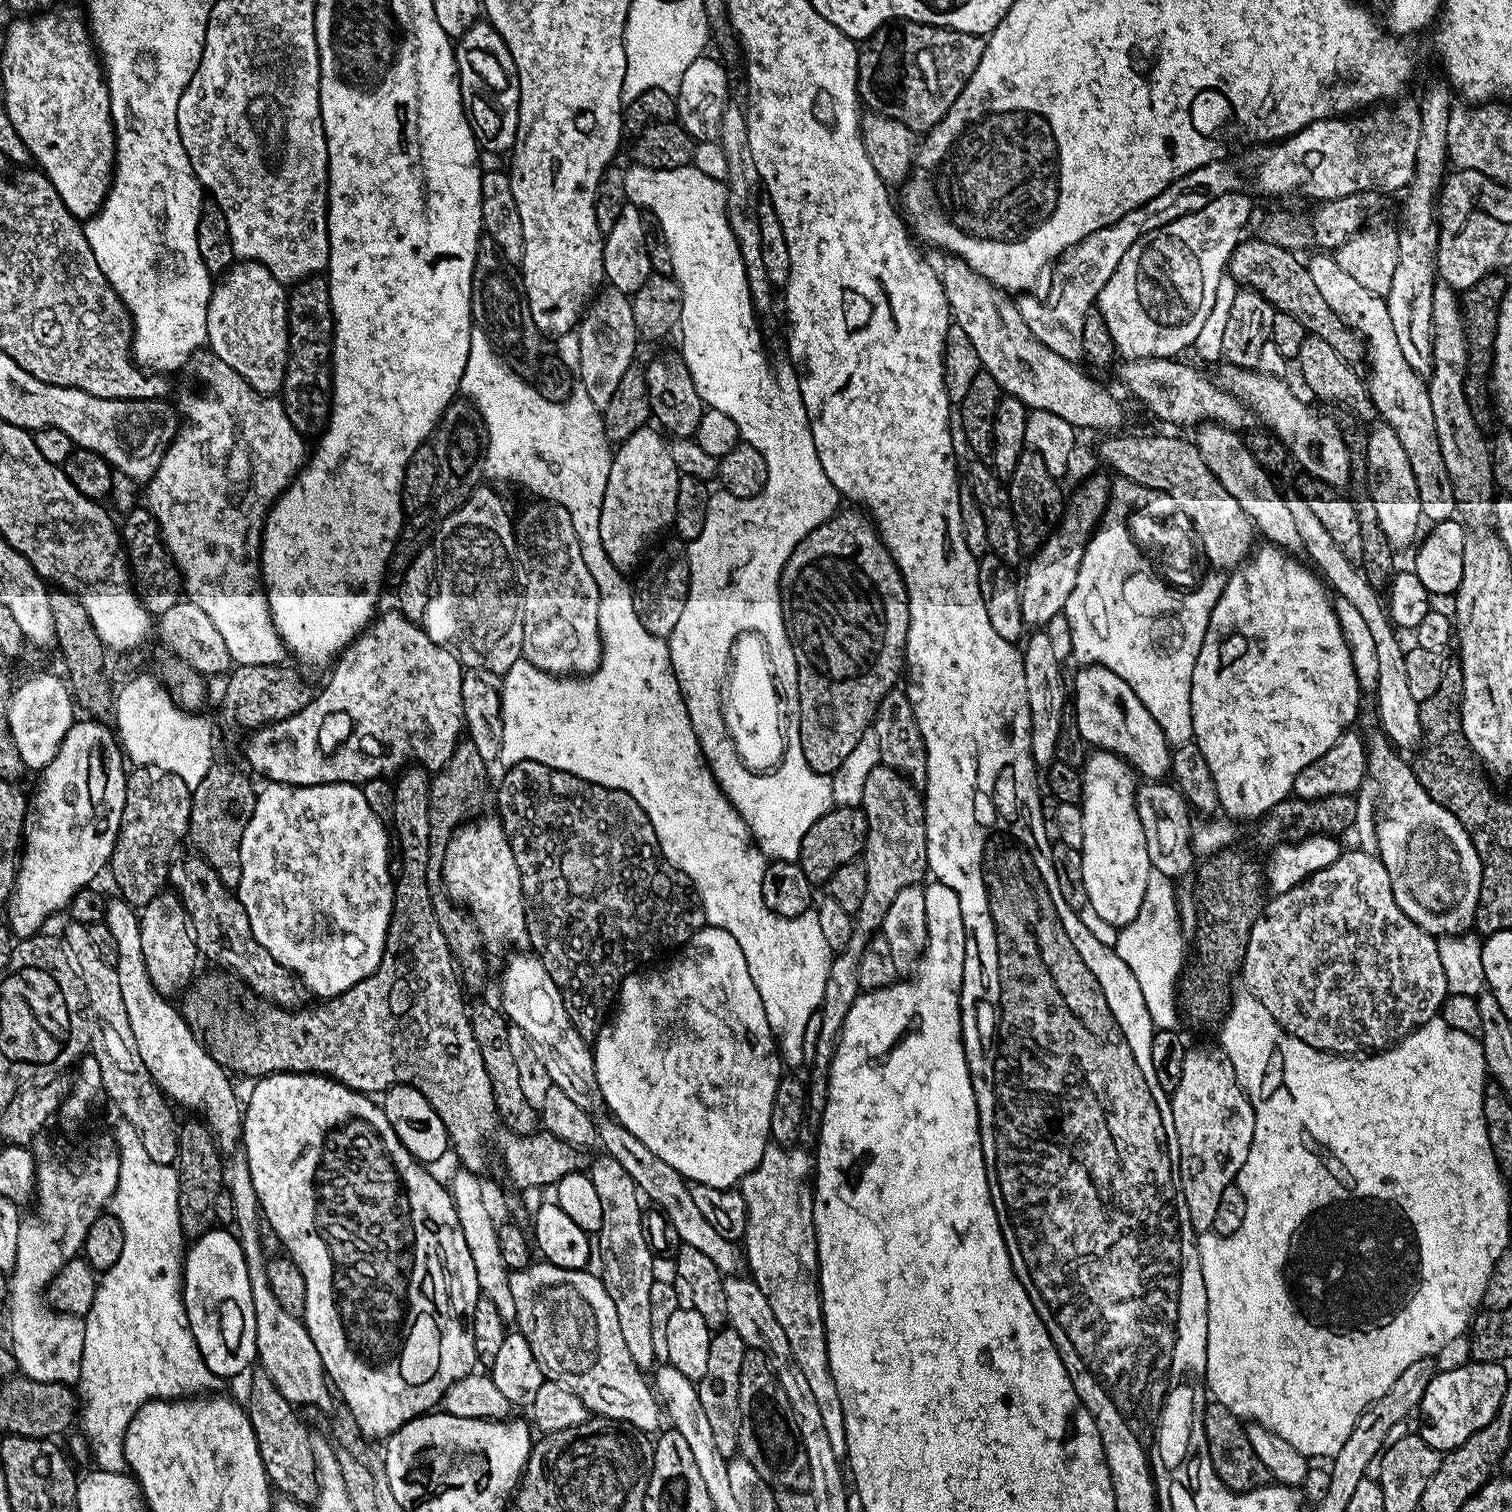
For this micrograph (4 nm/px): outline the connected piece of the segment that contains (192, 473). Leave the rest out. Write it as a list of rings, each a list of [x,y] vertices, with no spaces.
[[[211,350],[192,357],[190,369],[204,383],[204,392],[184,396],[178,412],[188,421],[179,425],[158,470],[147,481],[146,507],[156,519],[160,538],[182,581],[183,595],[199,606],[222,634],[233,665],[262,666],[281,663],[286,649],[268,610],[268,599],[260,579],[260,533],[272,503],[292,483],[306,463],[305,437],[290,422],[283,399],[264,396]]]

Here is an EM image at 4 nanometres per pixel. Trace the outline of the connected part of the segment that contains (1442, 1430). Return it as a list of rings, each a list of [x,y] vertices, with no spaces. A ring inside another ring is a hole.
[[[1469,1362],[1458,1370],[1436,1372],[1426,1386],[1426,1394],[1418,1409],[1418,1434],[1426,1446],[1443,1454],[1462,1446],[1470,1434],[1487,1426],[1496,1416],[1502,1394],[1506,1394],[1506,1382],[1510,1376],[1504,1373],[1504,1368],[1500,1362]]]

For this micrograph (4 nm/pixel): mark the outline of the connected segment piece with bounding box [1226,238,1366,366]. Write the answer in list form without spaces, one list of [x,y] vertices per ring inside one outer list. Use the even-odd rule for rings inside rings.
[[[1255,238],[1256,240],[1241,239],[1235,250],[1230,254],[1226,272],[1237,285],[1250,291],[1256,291],[1273,305],[1277,312],[1288,312],[1298,322],[1302,322],[1305,333],[1322,338],[1322,342],[1330,342],[1334,346],[1338,358],[1353,366],[1365,363],[1366,349],[1355,332],[1342,322],[1330,306],[1326,306],[1326,298],[1314,286],[1314,278],[1310,278],[1307,263],[1299,260],[1297,253],[1290,248],[1278,246],[1273,240]]]

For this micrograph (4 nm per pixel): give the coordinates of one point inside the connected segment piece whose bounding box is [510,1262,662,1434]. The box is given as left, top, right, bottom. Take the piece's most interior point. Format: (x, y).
(566, 1314)

